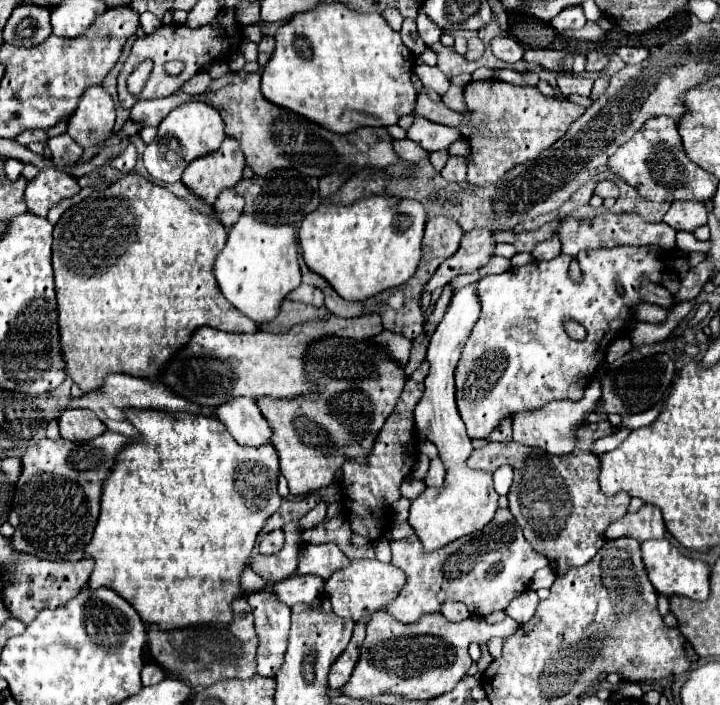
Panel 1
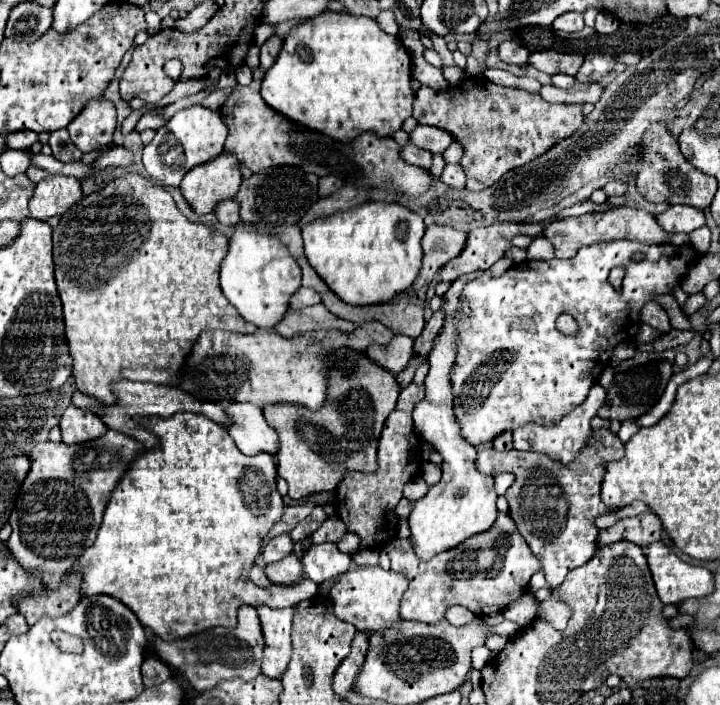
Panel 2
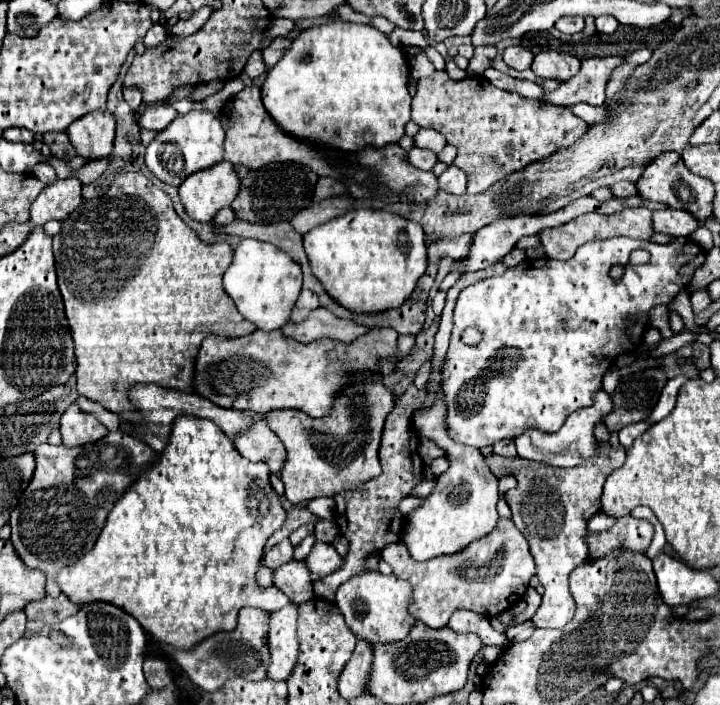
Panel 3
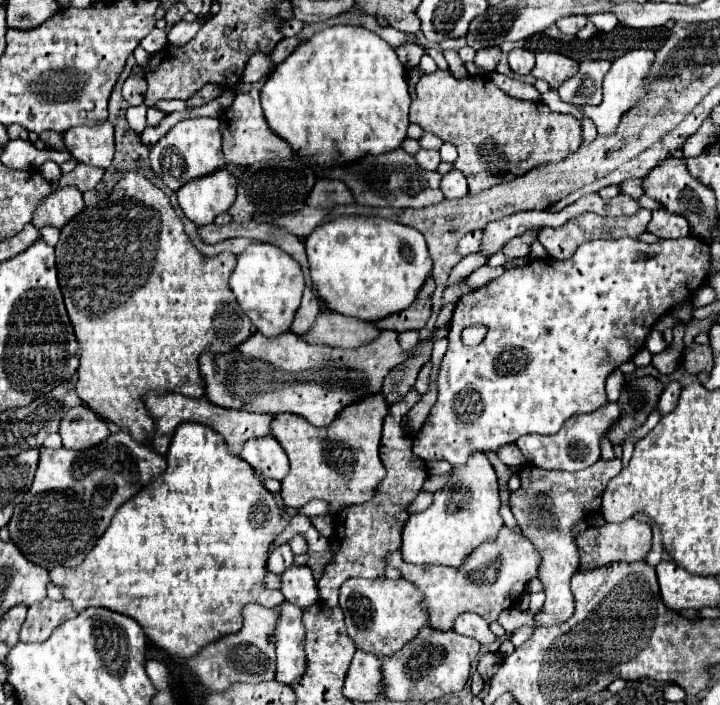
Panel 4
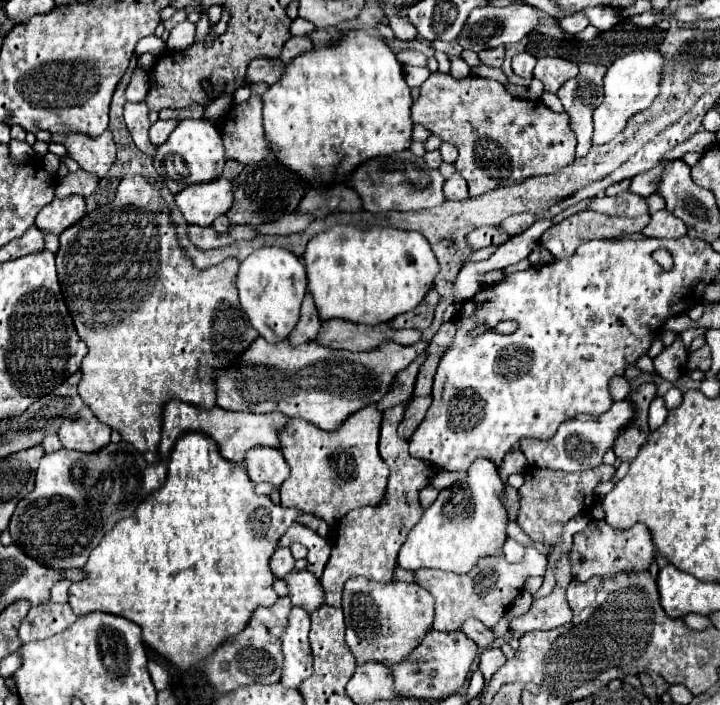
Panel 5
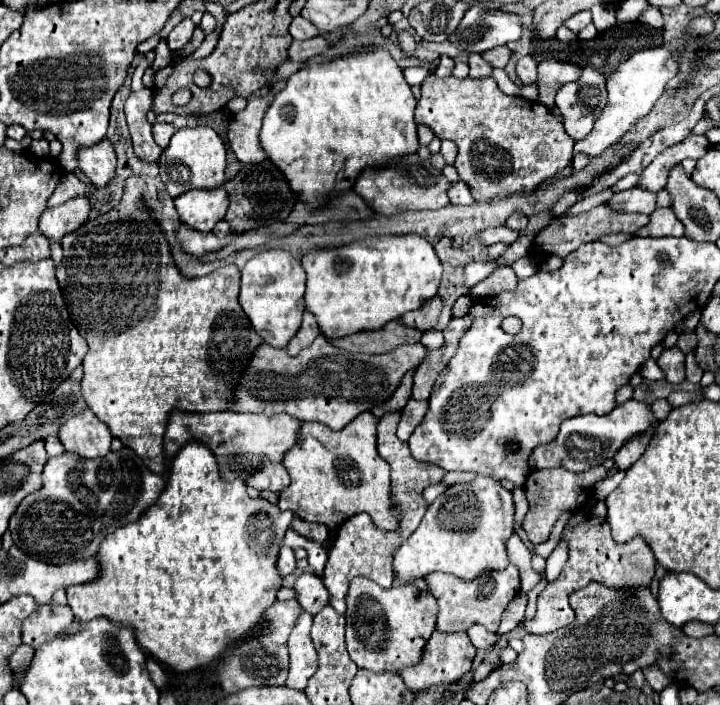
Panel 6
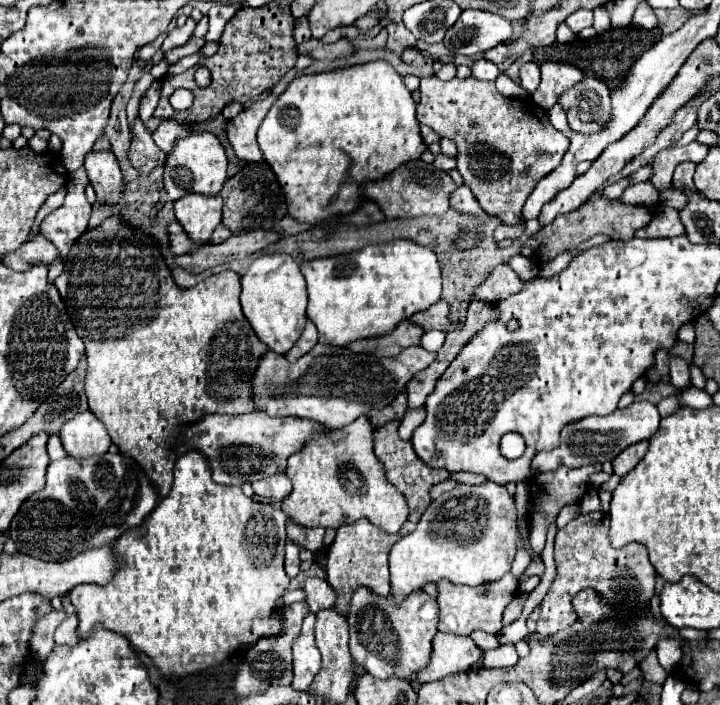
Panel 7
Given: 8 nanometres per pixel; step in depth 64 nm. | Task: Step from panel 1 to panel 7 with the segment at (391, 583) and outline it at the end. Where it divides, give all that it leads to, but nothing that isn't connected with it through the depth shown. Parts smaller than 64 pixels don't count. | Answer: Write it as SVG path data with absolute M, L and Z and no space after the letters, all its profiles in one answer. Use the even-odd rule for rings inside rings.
M358 588L352 596L348 614L350 628L350 654L356 658L368 674L380 680L392 676L412 682L416 672L424 670L432 654L432 638L438 624L438 602L426 592L414 592L402 606L394 606L392 596L382 598Z

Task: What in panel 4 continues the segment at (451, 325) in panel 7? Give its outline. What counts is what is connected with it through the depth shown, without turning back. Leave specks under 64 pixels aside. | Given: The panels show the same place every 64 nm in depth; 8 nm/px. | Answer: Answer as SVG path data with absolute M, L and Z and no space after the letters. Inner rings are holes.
M428 278L424 288L420 290L420 296L418 300L398 312L398 314L392 314L384 320L378 320L374 322L380 330L396 330L396 332L406 332L406 330L422 330L430 318L430 308L432 308L432 294L434 294L434 280Z

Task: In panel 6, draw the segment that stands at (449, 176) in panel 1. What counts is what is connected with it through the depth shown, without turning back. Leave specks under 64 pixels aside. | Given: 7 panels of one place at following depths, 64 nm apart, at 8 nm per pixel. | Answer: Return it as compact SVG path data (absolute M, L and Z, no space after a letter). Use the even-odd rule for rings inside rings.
M462 180L456 182L456 184L448 190L448 198L450 198L452 204L474 204L472 194L470 194L468 186L466 186Z

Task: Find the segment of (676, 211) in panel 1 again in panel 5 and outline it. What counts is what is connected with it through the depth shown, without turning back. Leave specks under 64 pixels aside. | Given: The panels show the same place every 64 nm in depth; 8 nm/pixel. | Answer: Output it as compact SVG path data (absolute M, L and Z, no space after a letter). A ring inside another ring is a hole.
M660 210L652 214L650 224L642 230L644 236L654 236L654 238L682 238L686 236L686 224L672 216L668 210Z

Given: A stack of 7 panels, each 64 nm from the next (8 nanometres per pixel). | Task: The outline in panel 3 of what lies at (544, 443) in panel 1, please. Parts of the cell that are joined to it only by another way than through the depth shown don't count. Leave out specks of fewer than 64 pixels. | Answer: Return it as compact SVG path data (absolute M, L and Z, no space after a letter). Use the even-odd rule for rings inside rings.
M600 390L596 394L592 408L582 408L582 410L576 410L574 414L570 414L558 432L546 434L546 432L540 432L540 430L528 430L528 432L520 434L514 440L514 444L516 444L518 454L522 458L544 462L548 466L558 466L558 468L574 468L574 466L580 466L582 460L596 454L594 426L604 422L604 416L610 414L610 412L612 412L612 398L604 390Z

